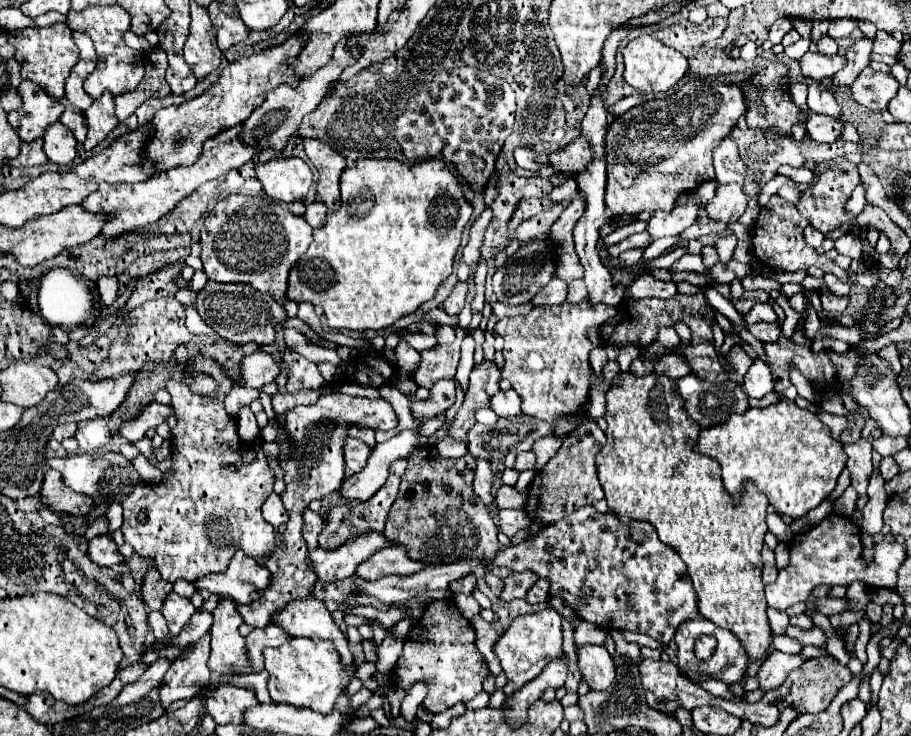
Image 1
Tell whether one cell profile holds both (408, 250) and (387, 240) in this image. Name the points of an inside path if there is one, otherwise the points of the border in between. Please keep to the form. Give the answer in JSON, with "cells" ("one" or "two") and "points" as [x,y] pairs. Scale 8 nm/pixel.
{"cells":"one","points":[[398,243]]}

